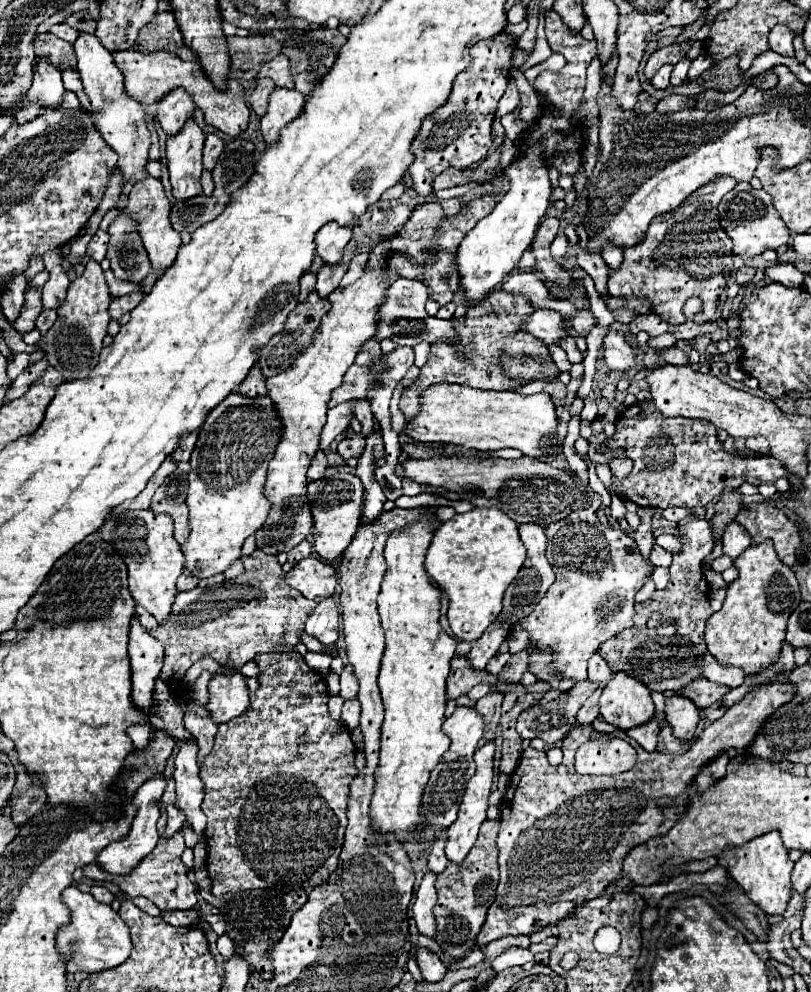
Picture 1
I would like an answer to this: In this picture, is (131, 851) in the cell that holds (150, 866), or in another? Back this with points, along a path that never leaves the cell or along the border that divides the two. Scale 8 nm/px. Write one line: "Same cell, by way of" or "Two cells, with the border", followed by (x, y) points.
Two cells, with the border (95, 863), (98, 863), (104, 870), (109, 871), (113, 875), (129, 874), (154, 850), (161, 837)

